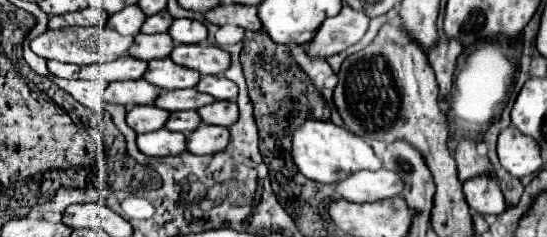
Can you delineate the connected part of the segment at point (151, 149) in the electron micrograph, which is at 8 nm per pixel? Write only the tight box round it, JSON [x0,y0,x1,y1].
[137,128,187,156]

